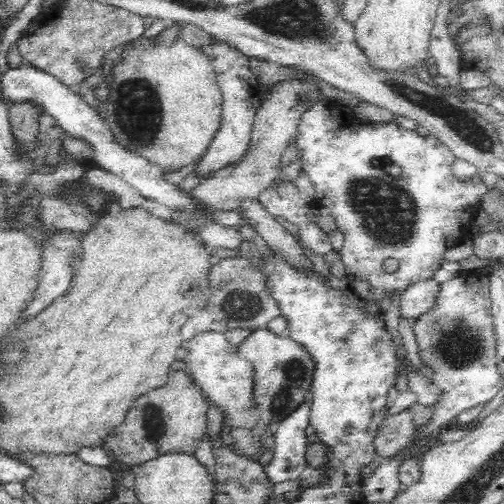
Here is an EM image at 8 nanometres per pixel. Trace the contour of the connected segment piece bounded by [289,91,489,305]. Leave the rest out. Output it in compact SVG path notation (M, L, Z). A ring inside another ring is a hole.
M320 91L316 94L316 101L305 109L304 114L302 114L301 122L297 127L296 133L293 138L290 139L290 143L296 144L300 156L298 160L300 162L300 173L304 173L305 176L312 182L314 186L316 195L312 198L310 203L311 206L326 206L330 210L330 214L334 216L336 223L336 228L344 234L344 243L342 250L338 252L340 254L340 260L344 264L345 276L351 278L351 280L360 279L360 282L364 283L368 287L368 293L365 296L367 302L376 303L380 300L384 300L386 296L394 296L396 292L402 294L405 288L411 286L411 284L422 283L424 281L430 280L436 272L440 270L440 266L444 264L444 254L446 250L450 250L452 246L456 246L462 240L470 238L470 230L474 218L481 208L482 196L486 194L488 188L481 181L479 175L474 175L472 178L466 181L460 181L456 178L455 173L452 172L451 167L454 163L454 154L436 139L434 136L426 136L426 138L417 134L414 130L406 130L406 128L401 128L395 122L393 124L376 124L372 126L371 122L361 120L356 116L356 112L352 111L352 106L346 107L343 105L338 105L330 101L325 95L322 95ZM392 166L400 168L400 174L398 176L391 176L387 170L390 170ZM387 258L395 258L400 263L400 268L396 272L386 272L383 268L384 261Z

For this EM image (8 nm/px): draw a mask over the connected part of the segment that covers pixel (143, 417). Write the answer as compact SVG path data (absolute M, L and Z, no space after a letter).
M180 369L176 384L150 389L137 398L124 420L104 440L120 463L133 468L168 452L196 452L206 434L209 406L192 379Z

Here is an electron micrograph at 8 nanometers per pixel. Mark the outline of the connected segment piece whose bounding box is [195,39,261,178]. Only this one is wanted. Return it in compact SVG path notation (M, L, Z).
M213 39L208 44L204 44L201 51L211 60L215 68L221 94L220 129L195 168L197 174L204 175L206 178L212 172L224 168L226 164L236 161L245 154L245 150L250 145L255 116L261 105L261 94L260 83L257 76L251 71L249 57L244 56L235 46L219 39Z

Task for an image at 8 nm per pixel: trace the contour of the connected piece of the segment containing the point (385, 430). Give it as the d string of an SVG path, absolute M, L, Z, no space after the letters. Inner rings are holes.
M407 410L384 419L373 440L378 456L390 458L400 454L400 450L408 446L408 440L416 434L417 428L412 418L413 412Z

